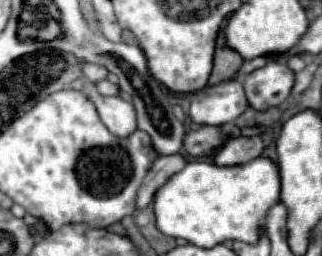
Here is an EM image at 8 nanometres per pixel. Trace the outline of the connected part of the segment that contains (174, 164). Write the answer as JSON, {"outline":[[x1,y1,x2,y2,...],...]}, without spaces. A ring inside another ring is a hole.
{"outline":[[181,154,159,156,141,184,141,190,137,196,137,208,147,208,153,202,153,194,157,192,157,186,161,186,161,182,167,182,173,174,177,174,177,170,183,170,183,168,185,168,185,158]]}

